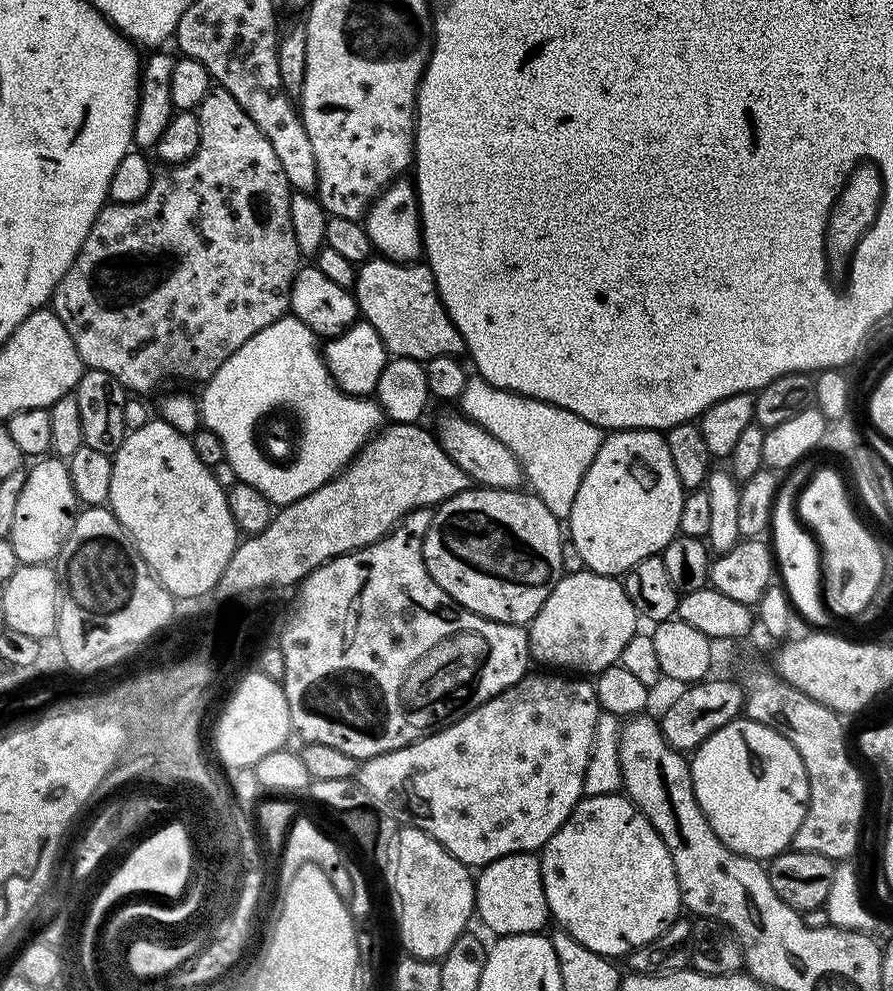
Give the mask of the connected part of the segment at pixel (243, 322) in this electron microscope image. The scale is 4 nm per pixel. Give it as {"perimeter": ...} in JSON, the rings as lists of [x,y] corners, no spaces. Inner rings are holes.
{"perimeter":[[[219,86],[213,87],[202,101],[198,115],[200,145],[195,154],[185,164],[173,164],[160,170],[164,172],[157,171],[146,198],[129,204],[109,203],[105,206],[96,216],[94,226],[90,226],[90,234],[86,234],[86,242],[82,242],[82,250],[78,250],[70,270],[66,270],[62,282],[58,282],[52,291],[51,311],[55,312],[62,326],[66,326],[66,334],[70,334],[70,342],[74,342],[78,350],[81,365],[85,369],[102,370],[118,378],[121,386],[132,394],[152,392],[171,376],[176,380],[208,381],[220,369],[222,362],[250,342],[258,330],[266,330],[266,326],[289,315],[290,290],[296,271],[302,267],[298,242],[294,242],[294,226],[290,222],[290,202],[294,192],[289,188],[286,173],[274,154],[274,146],[266,142],[266,134],[262,134],[262,130],[254,126],[250,114],[246,114],[246,110],[234,102],[234,94]]]}

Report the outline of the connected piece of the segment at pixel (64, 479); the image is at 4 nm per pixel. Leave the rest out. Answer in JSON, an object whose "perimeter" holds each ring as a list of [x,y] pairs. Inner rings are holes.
{"perimeter":[[[40,458],[33,464],[36,465],[27,469],[26,486],[22,486],[18,506],[14,509],[14,526],[8,531],[6,538],[14,546],[14,554],[18,554],[21,564],[51,565],[62,550],[62,542],[66,542],[66,538],[74,526],[78,511],[78,501],[74,494],[74,486],[70,482],[70,470],[63,459]]]}

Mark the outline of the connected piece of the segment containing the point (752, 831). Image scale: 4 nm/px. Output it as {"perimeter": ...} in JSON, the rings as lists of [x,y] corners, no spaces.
{"perimeter":[[[737,718],[706,738],[690,756],[692,785],[698,806],[710,822],[714,834],[730,850],[752,860],[767,862],[792,847],[794,834],[802,826],[808,809],[808,779],[798,758],[798,750],[790,746],[782,734],[747,718]]]}

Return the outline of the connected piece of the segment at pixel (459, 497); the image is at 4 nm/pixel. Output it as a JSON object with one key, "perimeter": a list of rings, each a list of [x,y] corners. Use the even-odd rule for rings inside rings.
{"perimeter":[[[469,486],[465,492],[454,494],[454,498],[442,502],[433,511],[422,554],[430,578],[434,578],[434,582],[438,582],[438,586],[442,586],[460,607],[494,622],[527,626],[538,610],[542,610],[542,602],[550,598],[550,590],[554,590],[566,574],[562,566],[565,542],[561,521],[531,491]]]}

